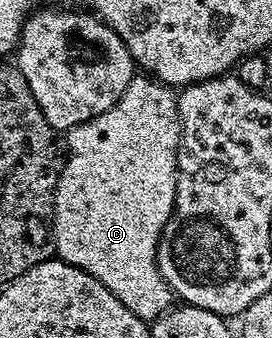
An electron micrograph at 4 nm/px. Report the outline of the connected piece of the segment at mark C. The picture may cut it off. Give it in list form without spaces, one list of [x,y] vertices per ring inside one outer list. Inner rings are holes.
[[[133,74],[130,85],[126,85],[126,93],[122,93],[122,97],[113,107],[106,109],[106,113],[98,113],[98,117],[78,125],[73,131],[67,132],[64,168],[56,186],[56,204],[52,206],[52,242],[55,254],[65,263],[74,265],[90,273],[90,277],[102,281],[102,285],[106,285],[106,289],[110,289],[110,293],[114,293],[114,297],[118,297],[118,301],[122,301],[122,305],[130,309],[130,313],[134,313],[139,319],[145,321],[159,319],[174,303],[174,296],[168,287],[168,282],[160,276],[160,270],[156,264],[156,247],[160,243],[161,235],[164,234],[164,227],[173,218],[176,210],[176,154],[179,144],[180,114],[173,88],[167,83],[159,83],[157,79],[147,74]]]

